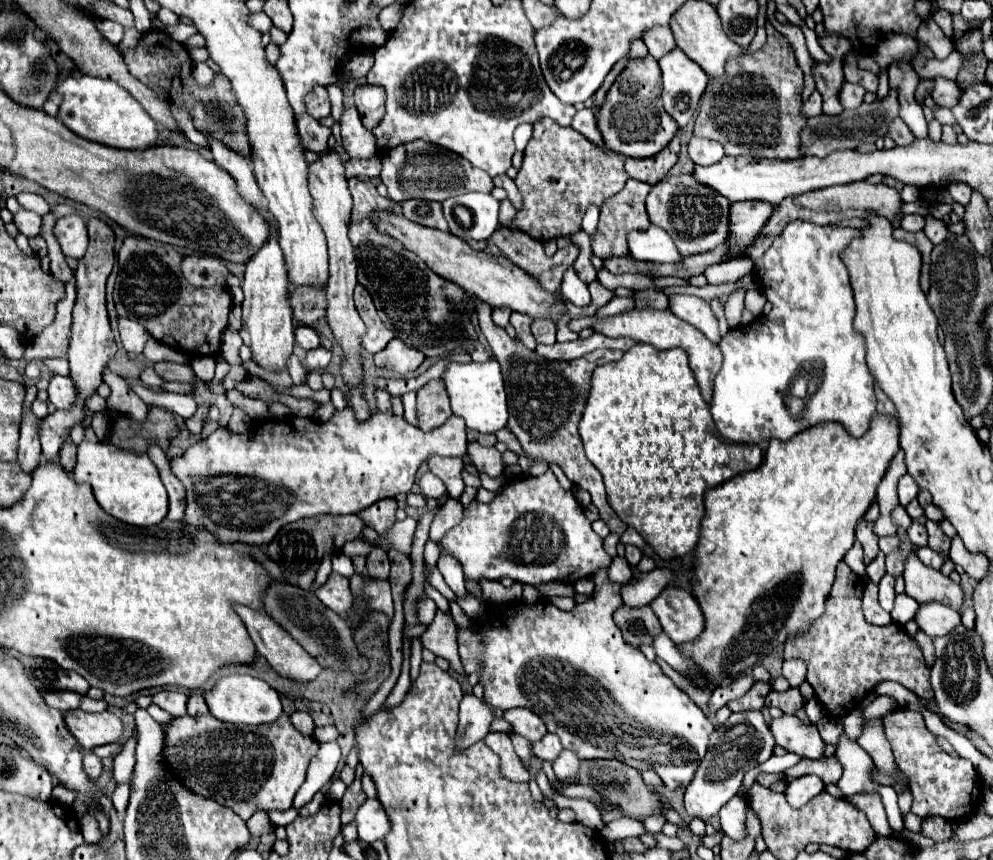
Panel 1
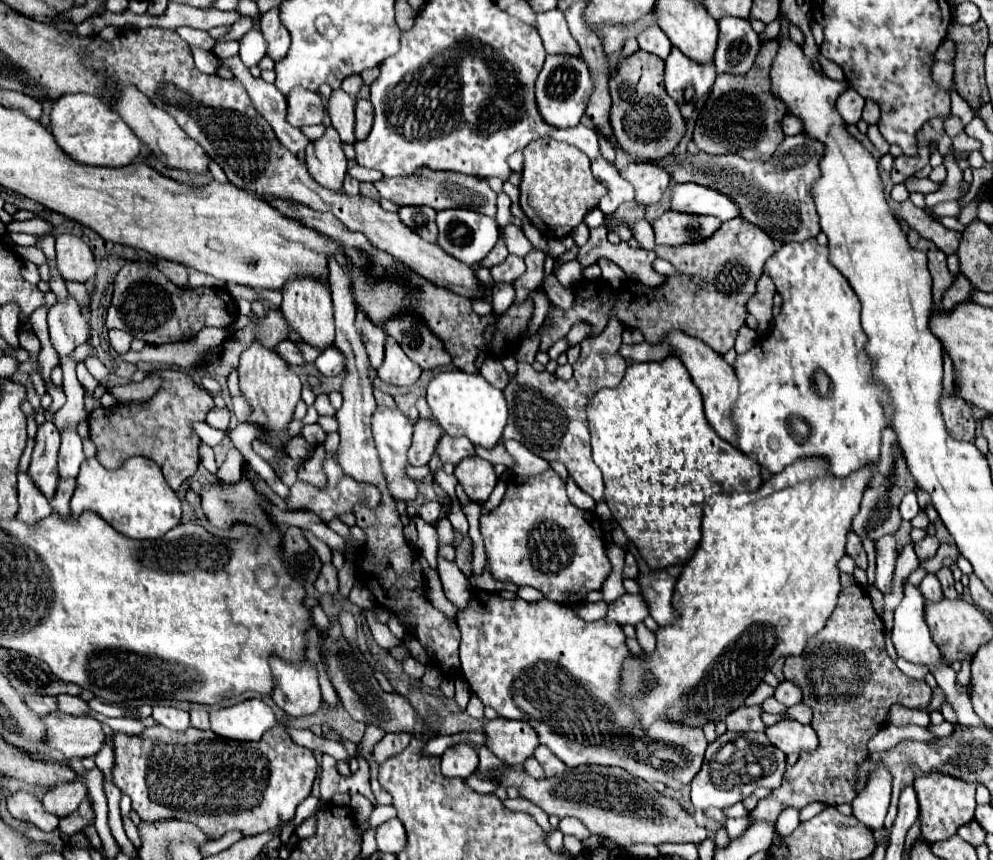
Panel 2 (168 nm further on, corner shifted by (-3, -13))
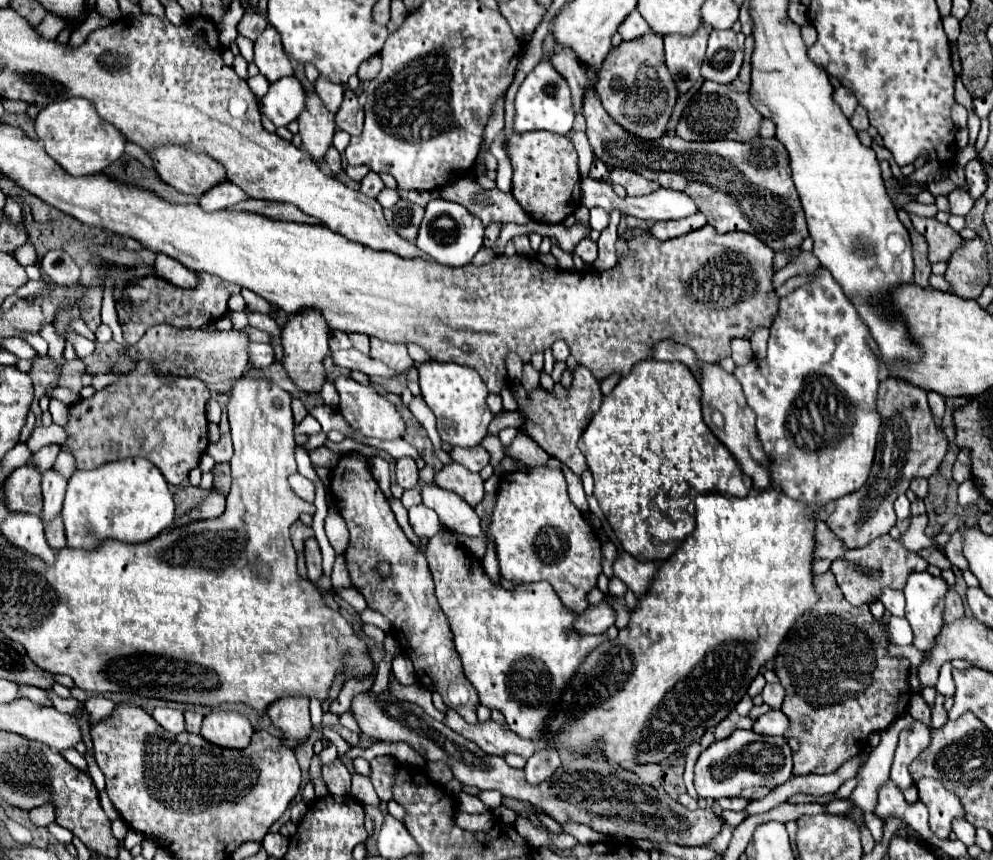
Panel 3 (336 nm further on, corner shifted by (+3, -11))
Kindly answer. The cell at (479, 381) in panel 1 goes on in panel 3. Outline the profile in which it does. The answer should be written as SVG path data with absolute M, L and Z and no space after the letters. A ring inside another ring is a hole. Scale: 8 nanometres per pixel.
M425 361L419 365L419 387L425 403L437 417L437 429L443 441L455 447L475 447L485 439L493 415L485 403L485 397L489 393L487 385L473 367Z

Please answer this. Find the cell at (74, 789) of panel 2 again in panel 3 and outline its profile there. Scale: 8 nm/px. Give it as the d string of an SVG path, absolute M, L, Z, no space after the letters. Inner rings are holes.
M41 805L41 807L35 807L31 813L31 823L37 825L37 827L47 827L49 823L55 821L55 807L51 805Z

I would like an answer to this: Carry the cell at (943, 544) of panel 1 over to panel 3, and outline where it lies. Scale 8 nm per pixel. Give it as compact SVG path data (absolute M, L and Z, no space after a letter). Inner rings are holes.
M955 589L949 591L947 599L945 599L945 623L953 623L957 619L961 619L965 613L963 613L963 603L961 603L961 597L957 595Z

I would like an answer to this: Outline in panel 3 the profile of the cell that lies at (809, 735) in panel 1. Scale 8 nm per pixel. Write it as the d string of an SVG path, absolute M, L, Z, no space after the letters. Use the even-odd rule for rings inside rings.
M769 711L753 723L753 731L763 735L785 735L787 727L789 727L789 719L781 711Z

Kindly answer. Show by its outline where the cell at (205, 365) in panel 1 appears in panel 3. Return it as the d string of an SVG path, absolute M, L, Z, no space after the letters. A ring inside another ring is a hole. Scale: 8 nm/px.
M211 398L206 406L206 414L209 422L218 424L221 419L221 408L215 398Z

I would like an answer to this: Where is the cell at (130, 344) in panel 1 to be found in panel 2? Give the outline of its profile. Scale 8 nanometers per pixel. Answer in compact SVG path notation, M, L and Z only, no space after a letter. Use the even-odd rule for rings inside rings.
M109 331L109 341L111 341L111 347L117 351L117 353L127 353L129 349L131 349L131 341L133 341L133 337L131 337L131 333L127 333L127 331Z

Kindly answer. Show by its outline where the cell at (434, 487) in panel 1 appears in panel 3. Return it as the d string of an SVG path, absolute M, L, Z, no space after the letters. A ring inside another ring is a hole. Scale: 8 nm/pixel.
M415 505L409 509L409 525L419 539L423 539L423 537L429 539L439 531L441 521L433 509L429 509L425 505Z

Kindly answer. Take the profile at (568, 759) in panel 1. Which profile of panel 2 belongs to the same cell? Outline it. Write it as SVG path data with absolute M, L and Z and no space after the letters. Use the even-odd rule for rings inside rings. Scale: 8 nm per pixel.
M534 756L528 758L525 761L523 768L527 774L531 775L532 777L534 777L536 779L545 779L546 778L541 765L534 758Z

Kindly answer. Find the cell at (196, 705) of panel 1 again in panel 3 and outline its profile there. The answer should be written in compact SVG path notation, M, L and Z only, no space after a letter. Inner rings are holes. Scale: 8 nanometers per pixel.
M185 711L185 729L187 729L189 733L199 733L201 721L203 721L203 715L201 715L201 713Z

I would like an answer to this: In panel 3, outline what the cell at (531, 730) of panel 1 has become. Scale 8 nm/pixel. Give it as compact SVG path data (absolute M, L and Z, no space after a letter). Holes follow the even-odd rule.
M447 709L445 713L445 725L451 727L455 733L463 735L465 739L477 743L483 751L493 753L493 755L503 755L503 753L517 753L523 759L529 759L535 753L533 741L521 739L517 733L511 733L509 729L503 729L495 721L485 721L477 725L465 723L457 711Z

